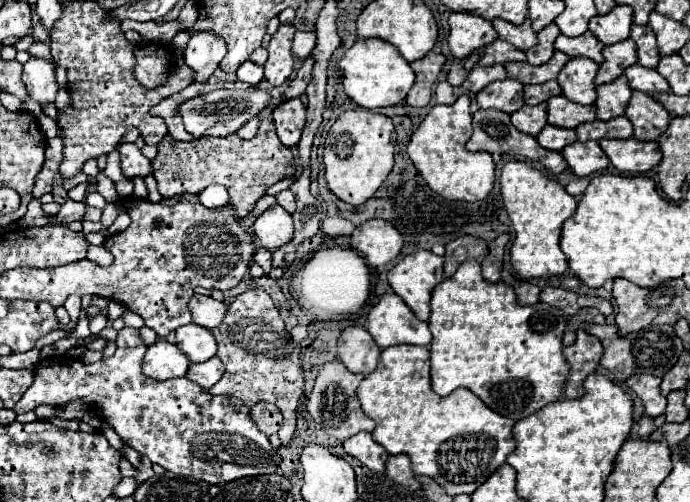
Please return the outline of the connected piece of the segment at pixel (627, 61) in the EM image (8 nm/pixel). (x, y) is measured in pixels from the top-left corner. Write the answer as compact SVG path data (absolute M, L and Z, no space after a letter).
M631 38L605 46L603 50L603 64L599 66L599 72L595 76L595 84L607 84L623 74L623 70L637 62L635 42Z

